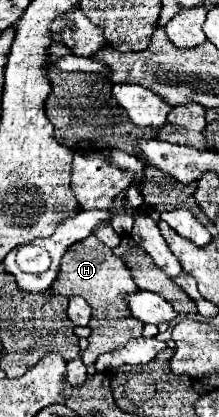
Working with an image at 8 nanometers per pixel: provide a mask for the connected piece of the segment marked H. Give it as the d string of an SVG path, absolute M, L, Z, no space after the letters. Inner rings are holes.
M88 236L86 240L76 242L64 254L62 270L52 282L52 294L66 298L82 296L92 308L92 318L88 324L92 334L88 336L88 348L82 352L82 360L86 366L92 366L100 354L118 350L130 340L142 336L144 324L132 318L128 314L128 306L124 306L124 294L134 294L136 290L138 286L134 284L128 266L96 236Z

